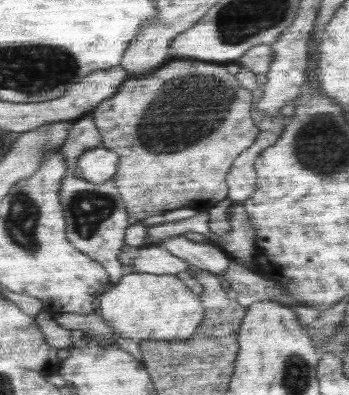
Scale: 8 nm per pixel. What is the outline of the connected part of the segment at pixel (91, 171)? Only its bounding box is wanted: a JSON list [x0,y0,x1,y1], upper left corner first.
[76,145,119,184]

